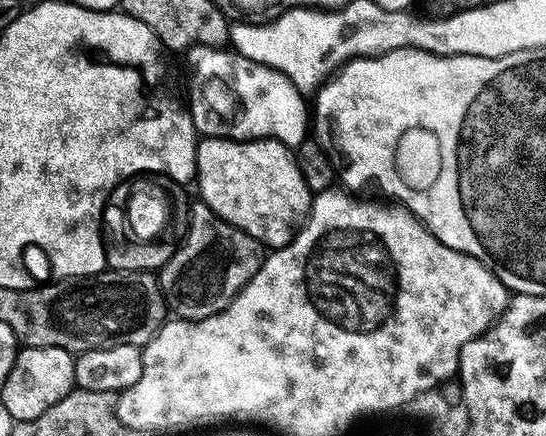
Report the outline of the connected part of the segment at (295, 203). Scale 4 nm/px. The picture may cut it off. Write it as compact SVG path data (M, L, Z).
M217 136L201 139L196 146L199 199L216 216L230 222L230 226L250 234L250 238L259 240L261 245L272 250L284 248L294 239L308 219L314 199L314 194L302 178L297 157L292 157L288 148L291 147L283 140L220 140Z

